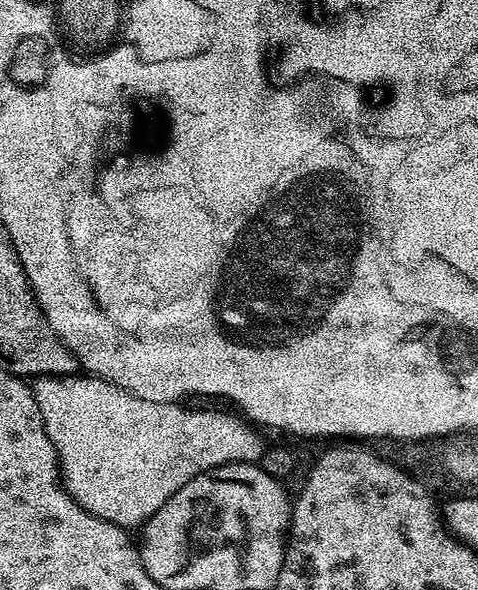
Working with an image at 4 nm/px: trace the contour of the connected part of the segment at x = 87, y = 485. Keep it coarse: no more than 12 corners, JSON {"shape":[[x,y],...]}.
{"shape":[[90,373],[33,390],[61,482],[147,522],[193,477],[258,464],[223,411],[145,401]]}

